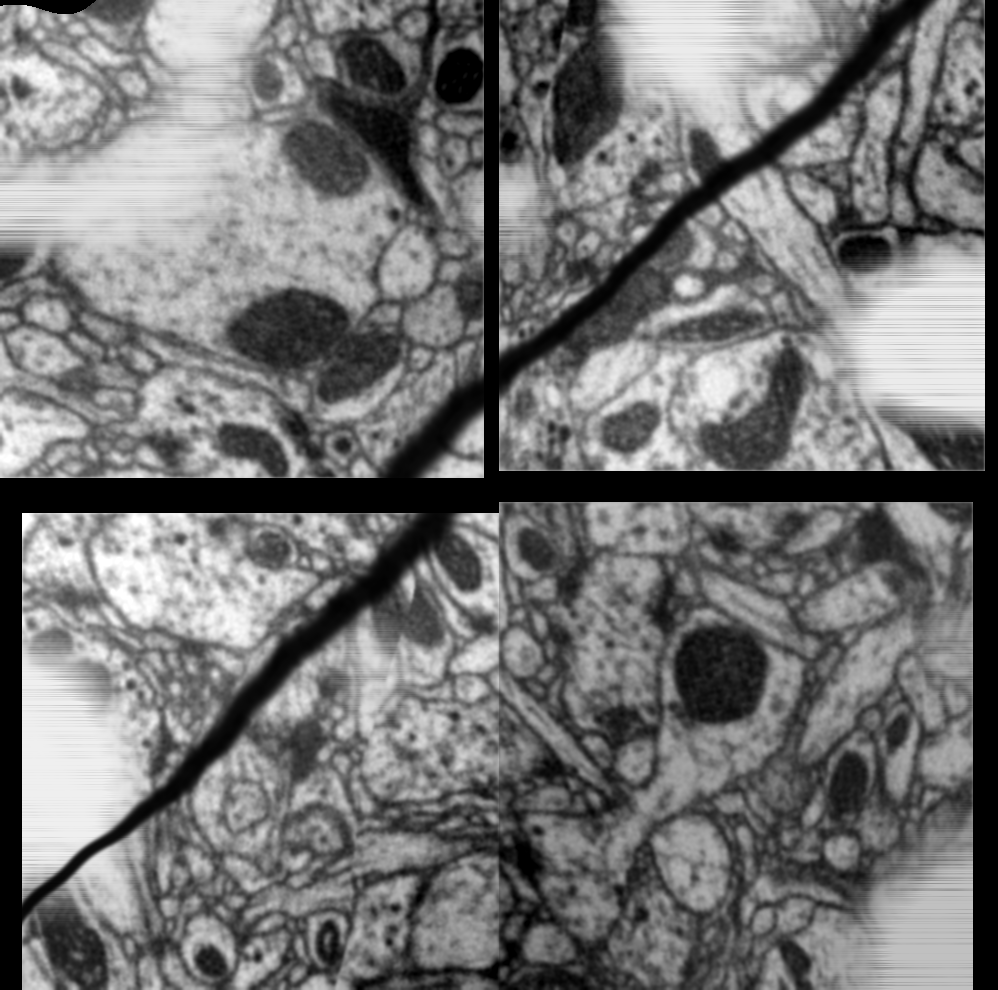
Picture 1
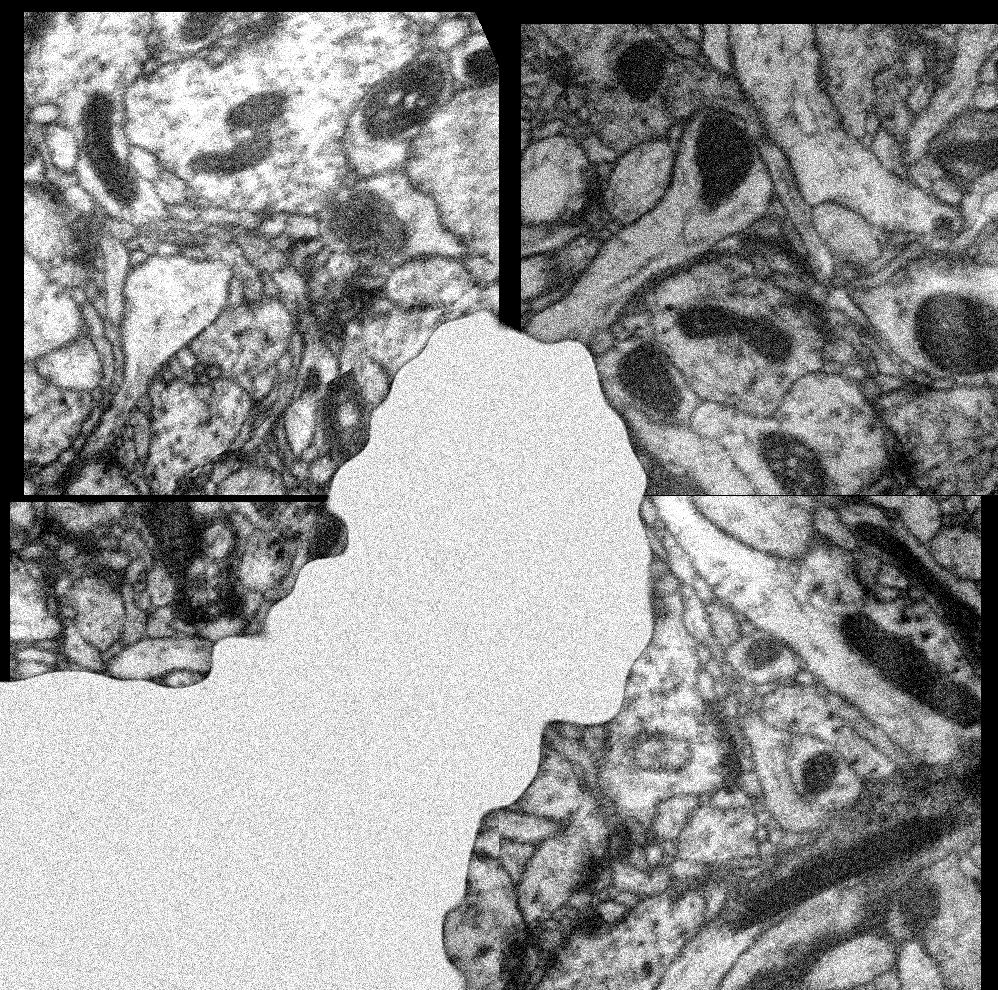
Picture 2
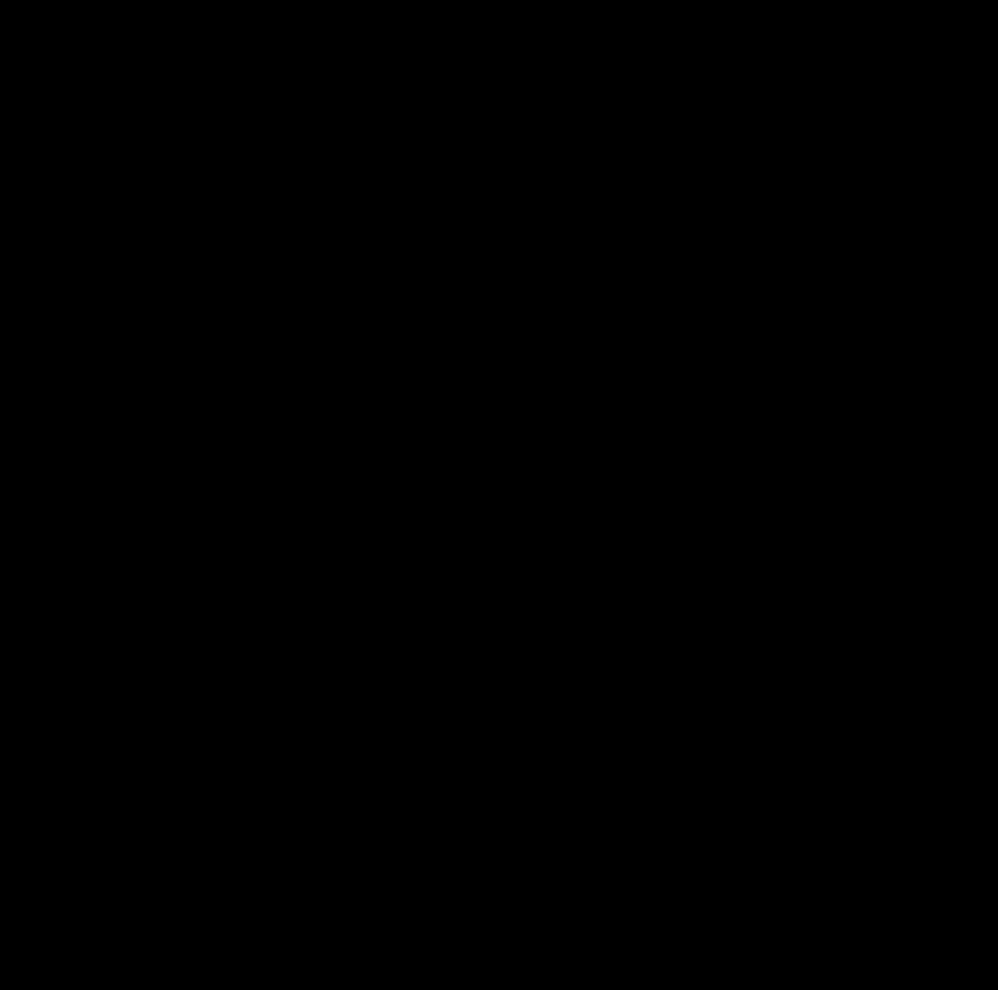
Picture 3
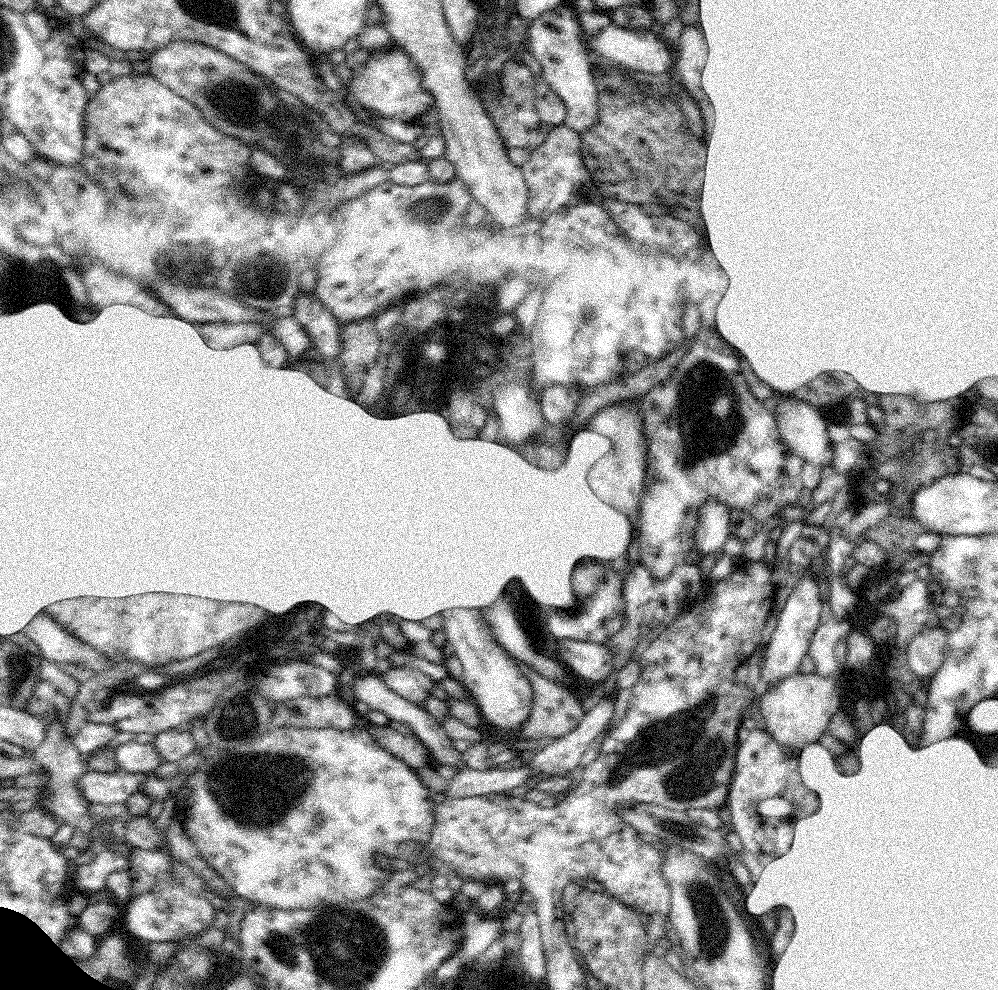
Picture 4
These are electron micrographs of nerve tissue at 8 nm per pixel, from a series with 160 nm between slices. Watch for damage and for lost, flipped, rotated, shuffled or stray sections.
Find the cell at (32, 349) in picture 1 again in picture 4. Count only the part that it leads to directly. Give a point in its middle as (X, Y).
(137, 758)

